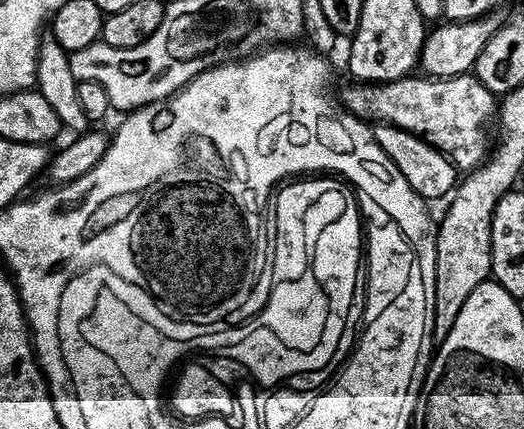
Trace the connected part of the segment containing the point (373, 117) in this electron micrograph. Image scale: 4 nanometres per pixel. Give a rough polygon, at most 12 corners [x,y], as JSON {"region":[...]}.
{"region":[[472,72],[349,83],[347,112],[458,170],[490,156],[499,105]]}

